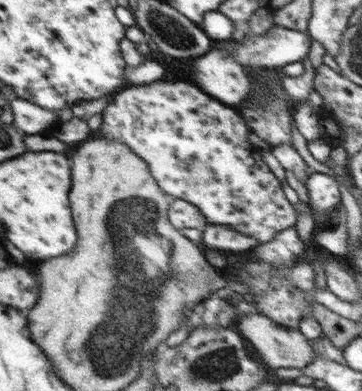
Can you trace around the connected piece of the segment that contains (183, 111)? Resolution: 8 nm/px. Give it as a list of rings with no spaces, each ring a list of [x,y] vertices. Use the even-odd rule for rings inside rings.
[[[158,80],[144,85],[135,85],[128,88],[123,88],[118,91],[113,98],[113,103],[108,103],[103,109],[103,121],[101,127],[97,131],[99,136],[106,136],[108,139],[122,139],[138,157],[148,163],[148,168],[152,177],[156,179],[156,183],[164,190],[164,193],[172,196],[175,199],[186,200],[190,204],[194,204],[202,215],[206,218],[209,224],[222,224],[225,227],[232,228],[246,236],[252,236],[257,239],[257,242],[266,243],[274,239],[277,233],[283,232],[288,228],[294,227],[296,224],[296,212],[286,199],[286,196],[281,188],[281,182],[278,177],[269,169],[266,161],[262,158],[261,150],[252,146],[248,142],[248,135],[251,130],[248,128],[245,120],[232,109],[232,107],[222,104],[222,102],[208,96],[206,92],[200,90],[192,82],[185,80]]]

